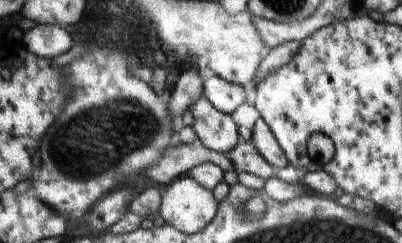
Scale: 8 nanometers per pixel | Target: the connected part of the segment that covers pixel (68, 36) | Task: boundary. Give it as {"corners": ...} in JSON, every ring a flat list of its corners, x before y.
{"corners":[[39,24,23,34,24,47,44,59,64,55,74,43,74,37,67,27,56,24]]}

